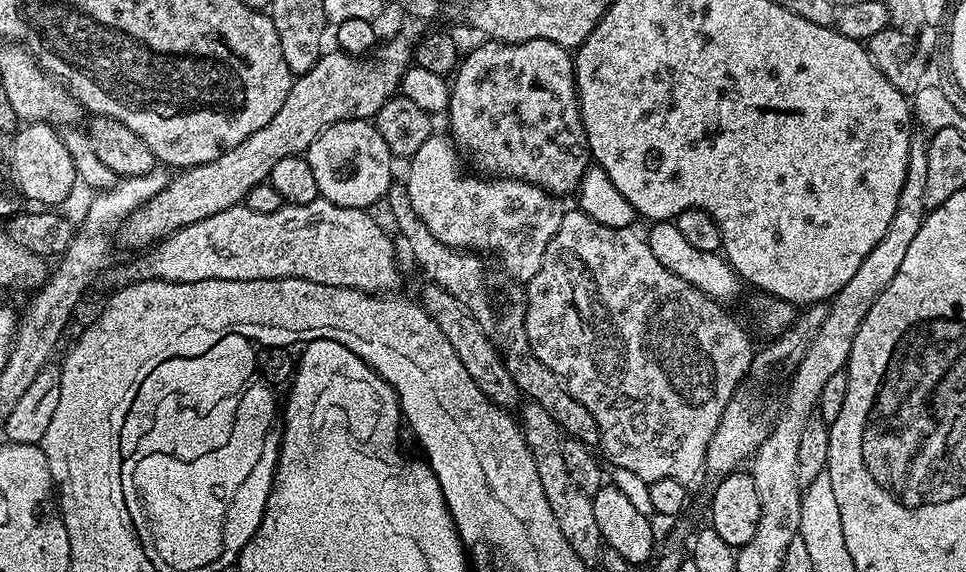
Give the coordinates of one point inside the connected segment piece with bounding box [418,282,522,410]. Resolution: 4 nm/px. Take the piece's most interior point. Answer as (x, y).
(484, 364)

